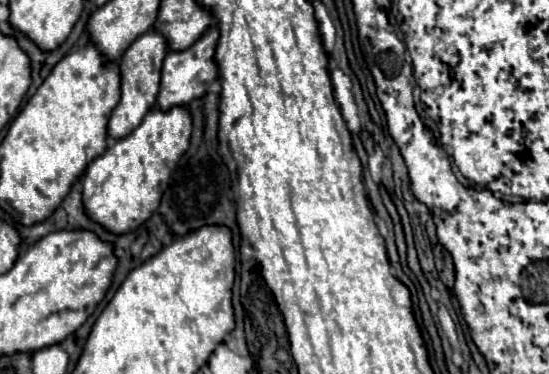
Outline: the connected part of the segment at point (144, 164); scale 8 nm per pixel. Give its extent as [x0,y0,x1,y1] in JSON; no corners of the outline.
[83,106,193,234]

